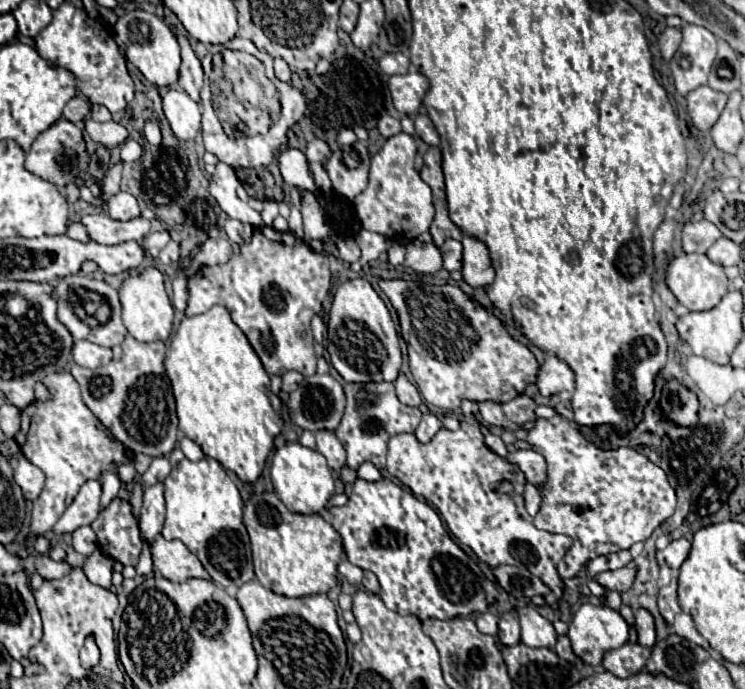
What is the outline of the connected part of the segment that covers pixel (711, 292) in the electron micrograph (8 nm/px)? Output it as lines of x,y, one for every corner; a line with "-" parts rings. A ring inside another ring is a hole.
681,254
671,260
667,268
667,286
675,298
687,306
691,312
703,312
715,308
729,290
729,280
723,272
723,266
711,262
705,254

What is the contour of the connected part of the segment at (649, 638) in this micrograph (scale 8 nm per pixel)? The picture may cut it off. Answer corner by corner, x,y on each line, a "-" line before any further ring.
639,608
635,614
635,622
637,622
637,634
639,634
639,644
651,648
655,644
655,620
651,616
649,610

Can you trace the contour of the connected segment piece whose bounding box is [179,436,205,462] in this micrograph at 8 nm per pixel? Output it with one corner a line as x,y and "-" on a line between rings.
181,438
181,442
179,442
179,446
181,446
181,450
183,450
183,454
191,460
191,462
197,462
197,460
201,460
205,454
203,454
203,450
193,442
193,440
189,440
189,438

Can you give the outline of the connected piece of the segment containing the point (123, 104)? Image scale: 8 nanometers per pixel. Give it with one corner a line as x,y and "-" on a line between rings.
63,2
53,10
51,24
35,36
35,48
43,60
69,70
75,76
77,88
89,98
89,102
105,106
111,114
125,110
133,100
133,80
111,30
103,22
93,20
83,8

